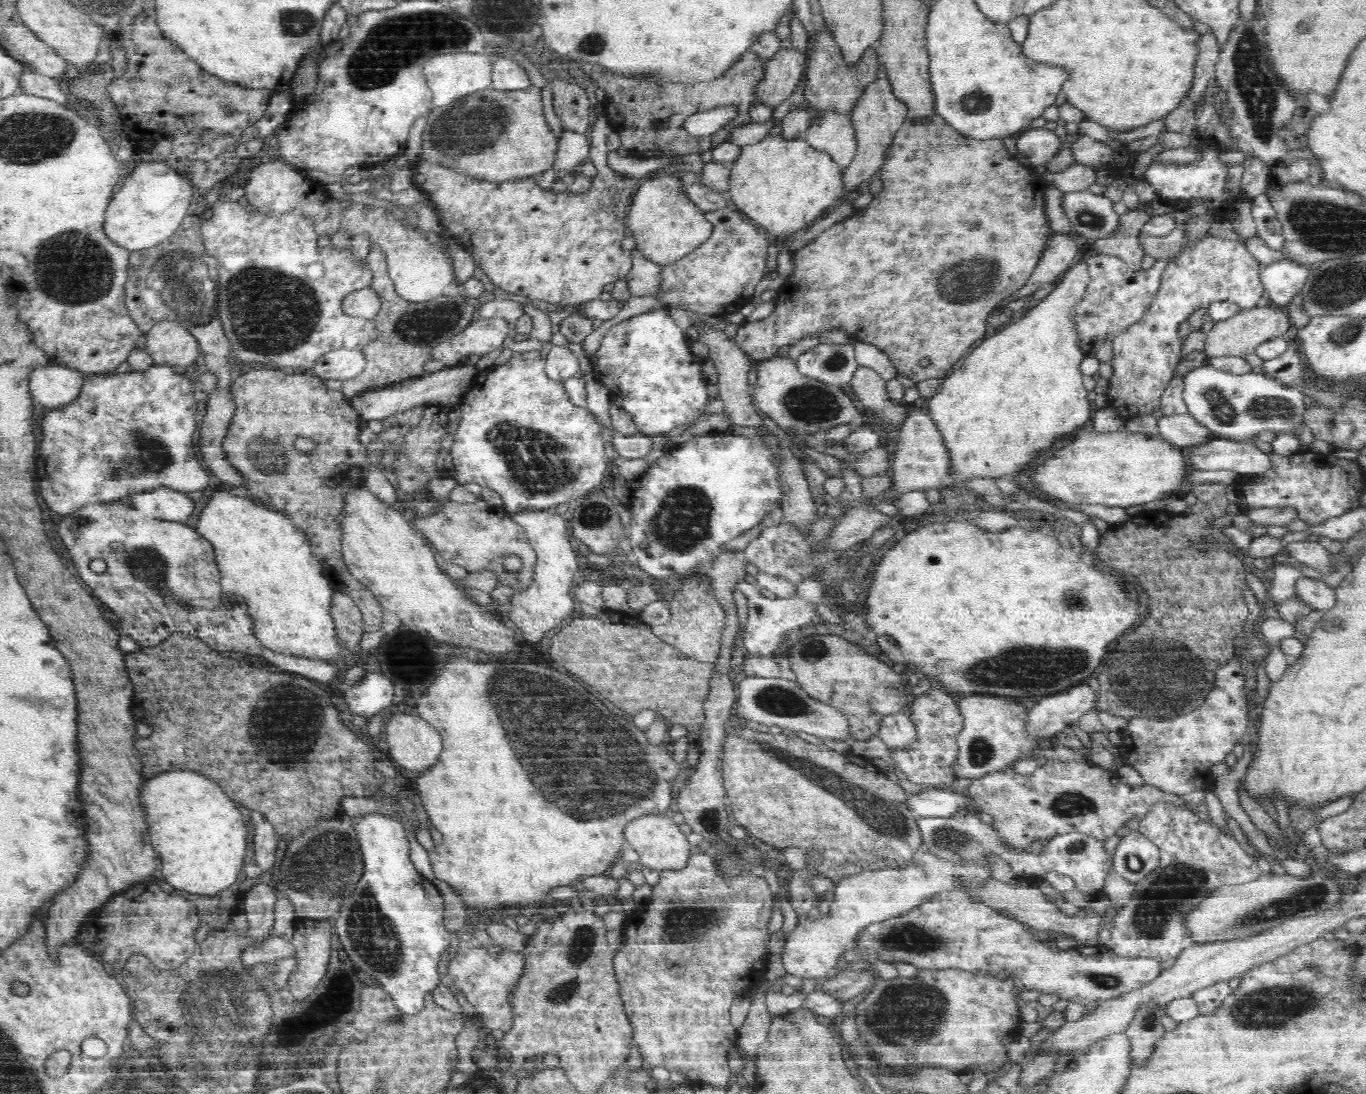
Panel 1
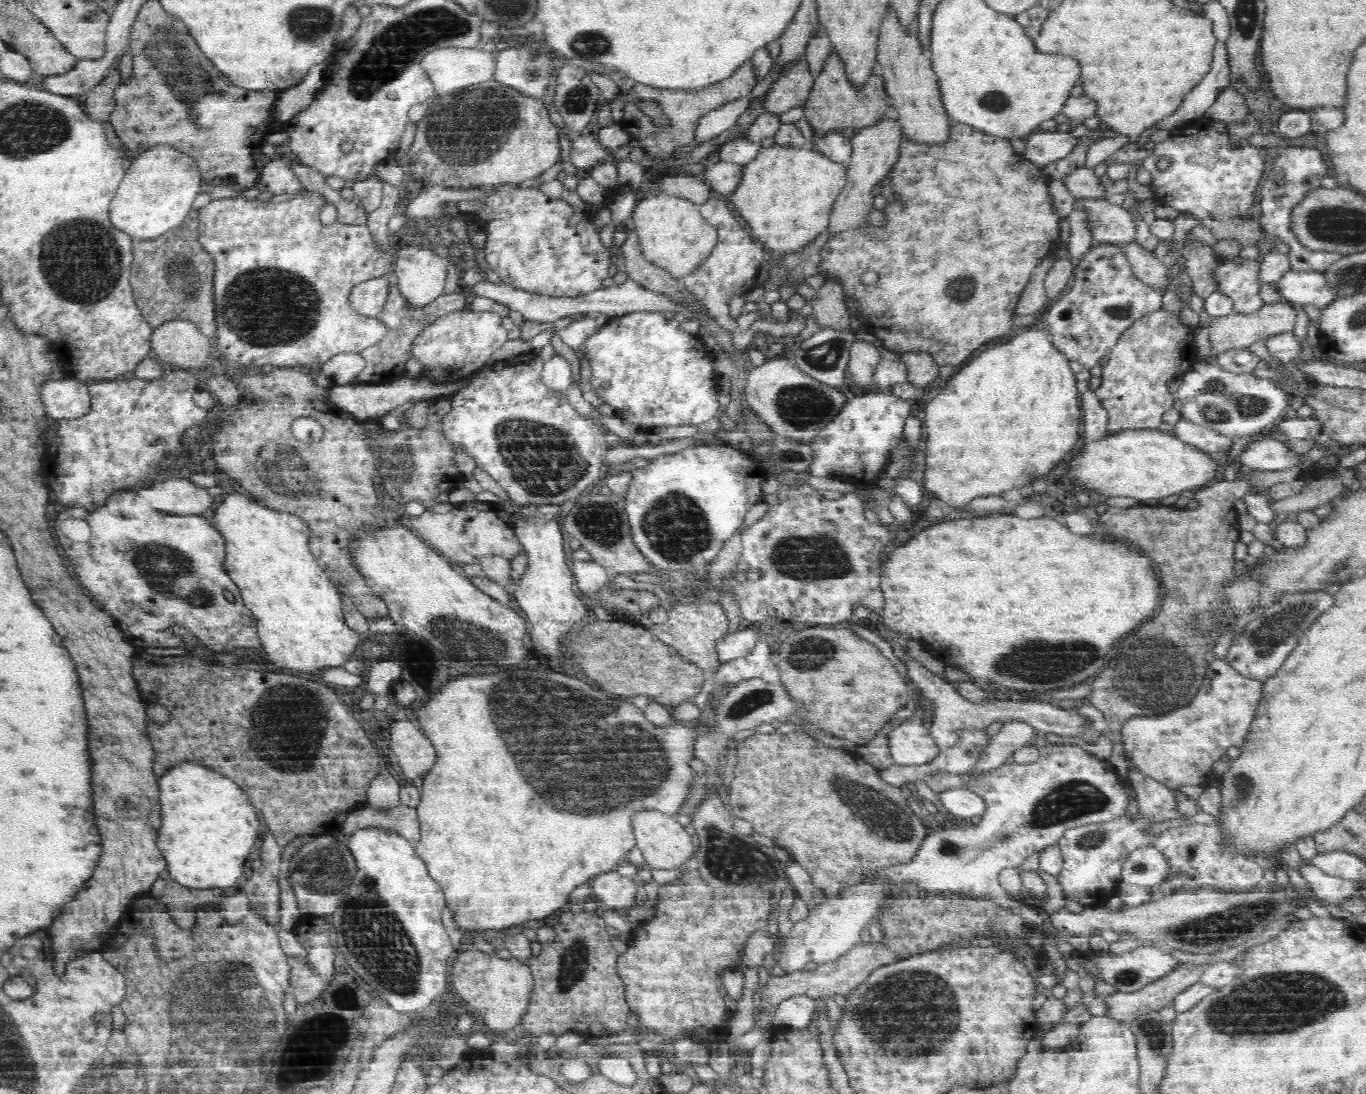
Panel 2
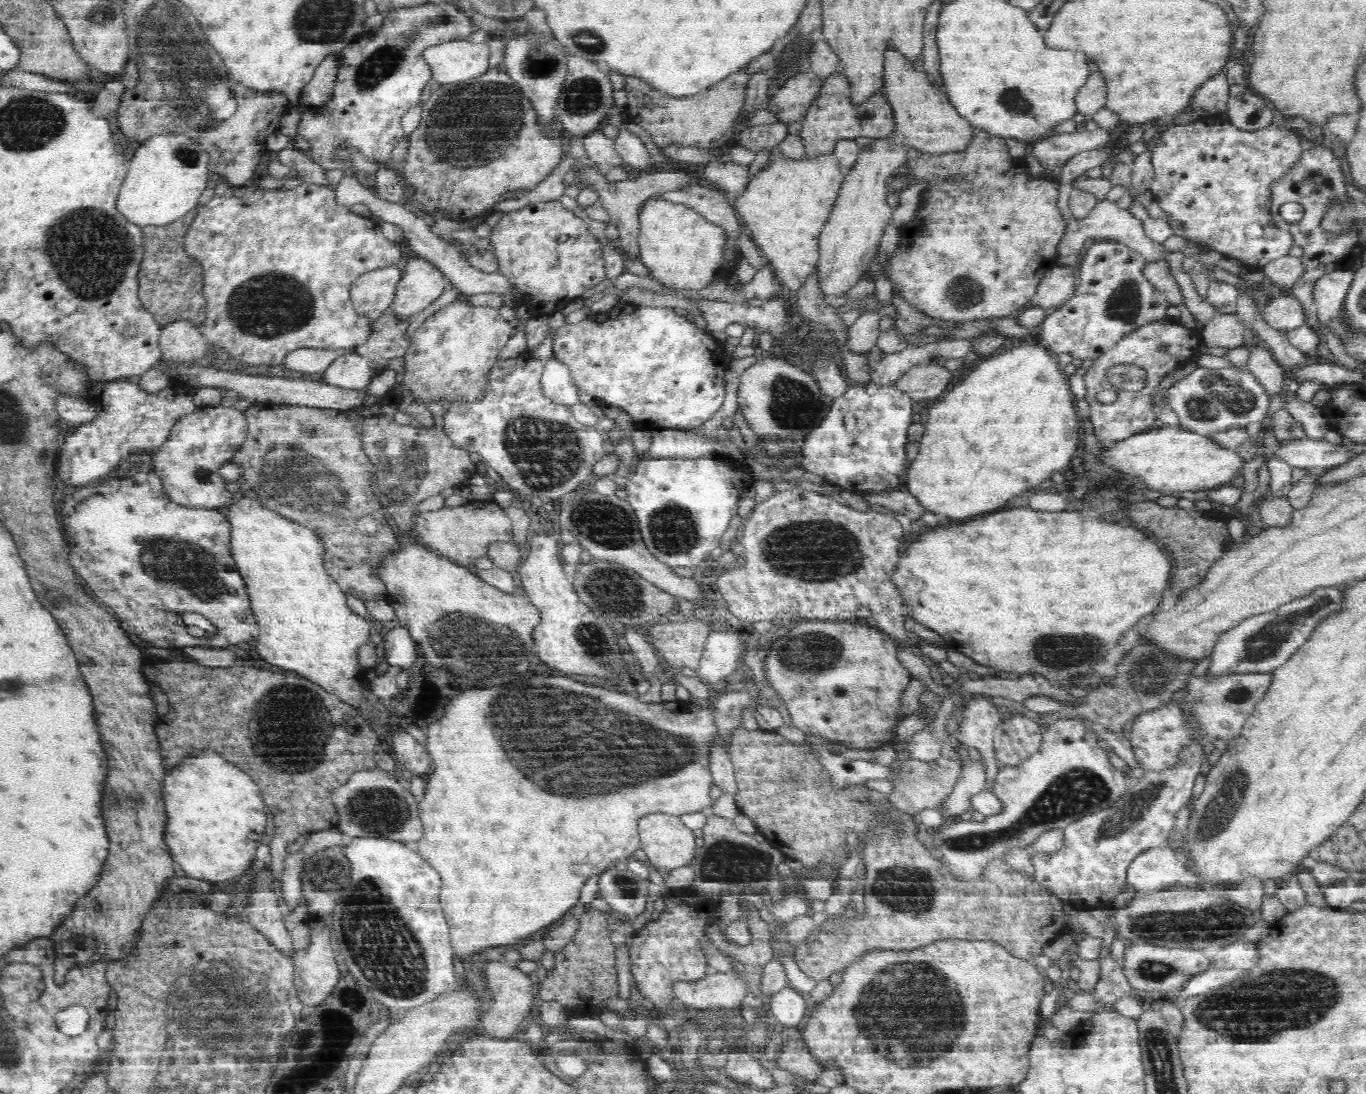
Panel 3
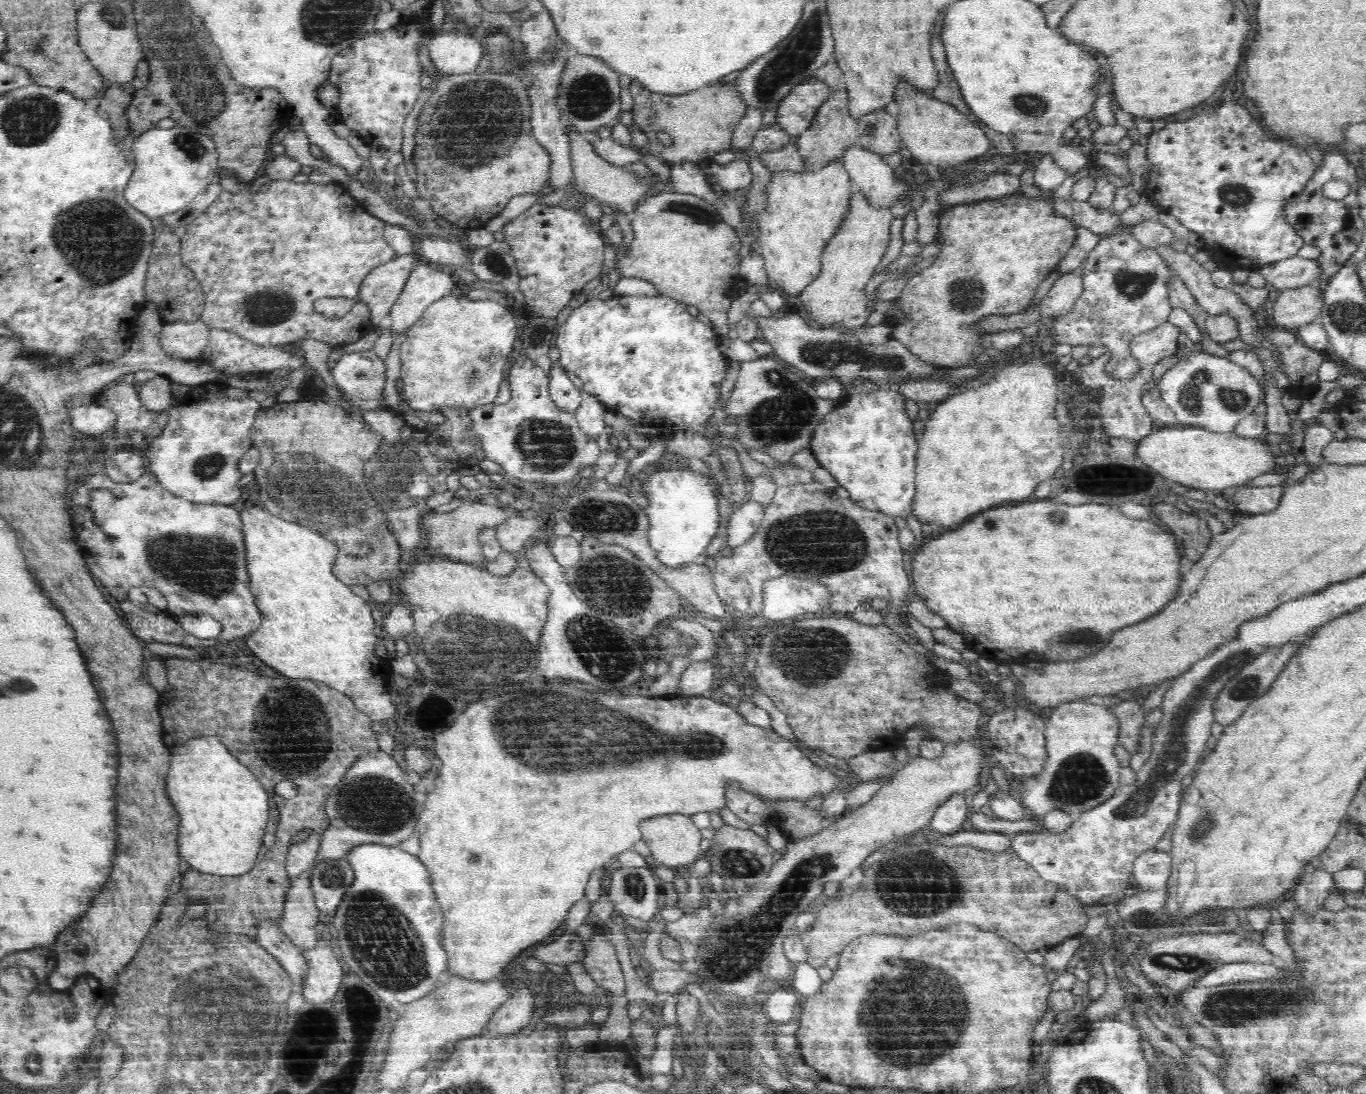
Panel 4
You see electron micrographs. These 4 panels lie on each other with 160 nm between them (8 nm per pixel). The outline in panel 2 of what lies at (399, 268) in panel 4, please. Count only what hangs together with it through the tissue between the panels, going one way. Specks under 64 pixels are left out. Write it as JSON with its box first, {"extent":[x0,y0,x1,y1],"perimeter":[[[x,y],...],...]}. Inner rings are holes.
{"extent":[349,273,390,318],"perimeter":[[[390,273],[374,276],[356,284],[349,294],[349,301],[357,314],[376,318],[382,312],[390,291]]]}

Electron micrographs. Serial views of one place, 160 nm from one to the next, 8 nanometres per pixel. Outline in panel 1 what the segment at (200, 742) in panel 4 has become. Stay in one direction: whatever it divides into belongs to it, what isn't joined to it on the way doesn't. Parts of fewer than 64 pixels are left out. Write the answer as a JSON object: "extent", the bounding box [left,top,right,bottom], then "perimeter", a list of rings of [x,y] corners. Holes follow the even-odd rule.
{"extent":[142,768,248,896],"perimeter":[[[174,768],[148,781],[142,801],[150,813],[151,843],[161,855],[159,877],[176,888],[204,896],[235,889],[244,866],[248,826],[237,802],[218,781],[192,768]]]}

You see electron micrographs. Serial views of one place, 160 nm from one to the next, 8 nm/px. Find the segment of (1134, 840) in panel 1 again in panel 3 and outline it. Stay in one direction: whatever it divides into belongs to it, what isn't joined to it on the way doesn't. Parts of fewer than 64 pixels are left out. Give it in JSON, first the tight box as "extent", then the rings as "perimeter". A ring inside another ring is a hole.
{"extent":[1127,847,1193,894],"perimeter":[[[1154,847],[1142,852],[1132,862],[1127,872],[1129,887],[1150,894],[1174,885],[1193,887],[1192,874],[1176,850]]]}

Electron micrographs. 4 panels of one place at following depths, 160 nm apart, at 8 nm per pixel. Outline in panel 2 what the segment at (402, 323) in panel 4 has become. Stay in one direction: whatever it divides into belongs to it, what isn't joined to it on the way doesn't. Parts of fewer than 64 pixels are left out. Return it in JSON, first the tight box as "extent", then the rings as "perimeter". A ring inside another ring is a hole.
{"extent":[394,245,447,308],"perimeter":[[[431,245],[407,246],[397,249],[394,274],[395,285],[408,307],[420,308],[442,296],[446,284],[447,262],[440,251]]]}

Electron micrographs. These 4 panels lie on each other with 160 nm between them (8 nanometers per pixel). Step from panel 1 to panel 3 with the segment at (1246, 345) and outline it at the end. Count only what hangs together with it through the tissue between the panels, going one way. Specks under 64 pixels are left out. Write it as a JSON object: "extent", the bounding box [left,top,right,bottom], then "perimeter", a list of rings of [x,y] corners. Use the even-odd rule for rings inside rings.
{"extent":[1197,291,1308,349],"perimeter":[[[1291,291],[1275,293],[1264,314],[1267,324],[1280,331],[1289,331],[1307,324],[1308,311]],[[1216,313],[1208,324],[1197,332],[1205,346],[1221,346],[1228,349],[1242,347],[1244,325],[1239,318]]]}

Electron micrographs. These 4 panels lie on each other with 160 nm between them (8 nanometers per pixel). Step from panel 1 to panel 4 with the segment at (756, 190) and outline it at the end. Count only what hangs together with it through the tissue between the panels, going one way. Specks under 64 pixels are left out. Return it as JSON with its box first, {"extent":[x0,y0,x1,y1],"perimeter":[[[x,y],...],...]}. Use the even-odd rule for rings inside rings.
{"extent":[757,160,856,296],"perimeter":[[[842,160],[819,171],[779,172],[768,186],[768,208],[760,216],[757,240],[764,268],[773,289],[798,296],[822,270],[823,254],[851,219],[856,189]]]}

